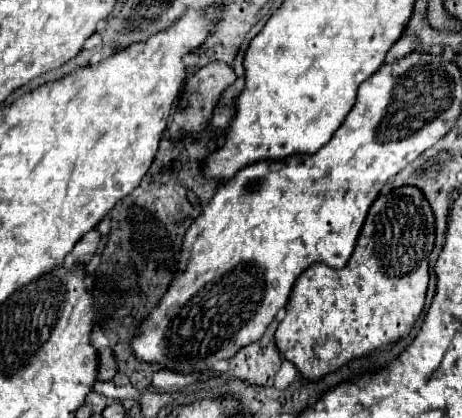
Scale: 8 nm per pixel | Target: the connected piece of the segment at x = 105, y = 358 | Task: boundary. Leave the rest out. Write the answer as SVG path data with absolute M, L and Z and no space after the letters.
M99 348L99 368L97 368L97 380L111 380L117 374L117 362L113 358L111 348Z

